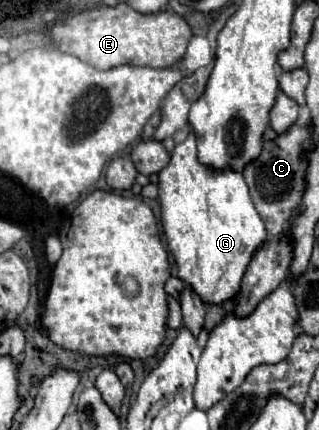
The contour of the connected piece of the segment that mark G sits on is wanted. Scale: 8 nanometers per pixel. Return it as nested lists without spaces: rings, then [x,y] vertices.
[[[195,135],[179,143],[169,165],[159,173],[161,223],[171,253],[177,261],[177,277],[187,283],[205,305],[221,305],[239,293],[241,279],[253,255],[267,241],[265,223],[259,217],[241,173],[217,173],[197,159]]]

